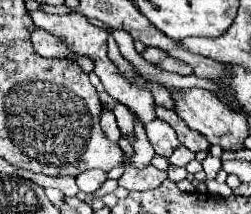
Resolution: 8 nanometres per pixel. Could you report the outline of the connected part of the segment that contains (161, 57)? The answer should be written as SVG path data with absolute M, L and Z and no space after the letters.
M146 48L144 54L142 54L142 58L148 60L150 64L154 64L160 70L166 70L166 72L176 72L176 74L182 74L182 76L188 76L188 74L194 72L192 66L184 64L182 60L170 56L168 52L164 52L160 48Z

